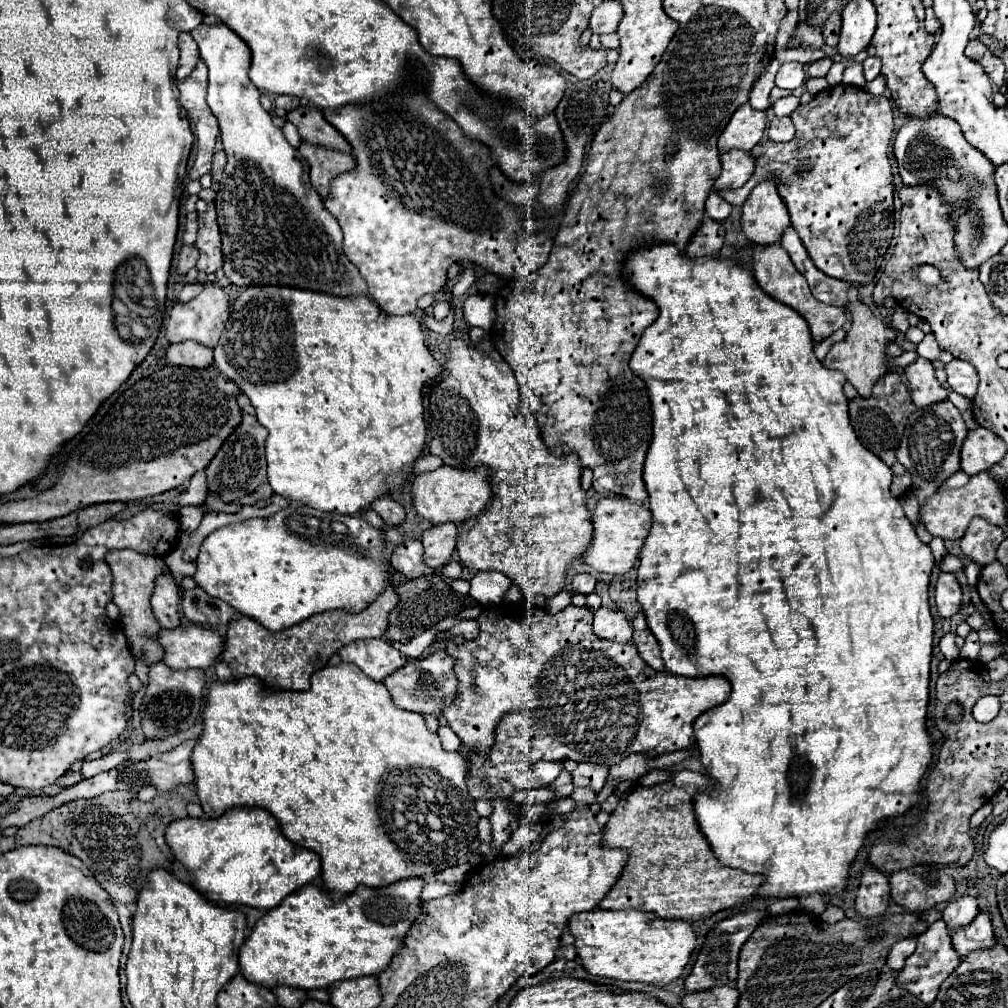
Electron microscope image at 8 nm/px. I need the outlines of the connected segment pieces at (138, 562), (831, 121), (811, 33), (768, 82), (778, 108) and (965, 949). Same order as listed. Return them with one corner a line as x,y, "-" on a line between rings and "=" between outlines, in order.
115,550
115,552
109,552
105,556
107,564
111,566
113,570
113,576
115,576
115,584
113,584
113,602
119,606
119,614
123,616
121,624
123,624
123,630
125,630
125,636
127,636
127,646
133,654
135,660
143,660
147,666
159,662
165,654
163,646
159,644
157,636
161,632
161,626
159,622
155,620
153,612
151,612
151,594
153,594
153,588
155,588
155,580
167,572
171,574
169,566
163,562
163,558
155,558
155,556
145,556
145,554
137,554
133,550
=
839,84
839,86
831,86
819,94
813,96
813,100
805,106
799,106
795,112
793,112
793,122
795,122
795,128
797,128
797,134
791,142
787,144
777,144
777,142
771,142
767,140
765,144
757,144
751,154
757,162
757,170
755,174
751,176
751,180
739,188
739,190
717,190
717,194
727,200
731,206
743,206
743,202
747,200
749,192
763,180
771,180
775,182
777,186
777,192
779,196
783,198
783,202
787,204
789,208
789,216
791,216
791,226
799,232
799,238
803,240
813,264
825,272
827,276
833,276
837,280
845,280
845,282
855,282
855,284
869,284
873,282
877,270
881,268
881,262
883,262
883,256
889,248
889,242
891,242
891,236
893,236
893,174
891,174
891,164
889,164
889,158
887,158
887,148
889,148
889,142
891,142
891,134
893,134
893,112
891,112
891,102
887,100
885,96
873,96
869,92
865,92
863,88
857,88
857,86
849,86
849,84
=
801,20
795,28
795,34
787,48
809,48
809,50
819,50
825,46
825,40
821,36
821,26
813,26
805,20
=
773,58
771,64
761,72
759,80
753,84
753,90
749,94
749,104
753,108
757,108
757,110
767,110
769,108
769,92
775,86
773,80
775,80
775,74
777,74
779,66
781,66
779,60
=
785,96
785,98
779,98
773,106
773,112
775,116
789,116
795,108
799,106
799,96
=
979,912
979,916
967,928
953,934
953,948
961,960
975,950
987,950
993,946
995,946
995,936
987,912

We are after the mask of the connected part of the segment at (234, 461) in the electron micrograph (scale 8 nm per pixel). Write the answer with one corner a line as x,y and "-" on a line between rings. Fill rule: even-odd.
243,414
241,426
233,430
233,434
225,440
223,448
205,468
207,474
207,490
217,494
225,504
231,504
251,492
255,492
261,484
267,482
267,464
265,464
265,438
267,428
263,428
255,416

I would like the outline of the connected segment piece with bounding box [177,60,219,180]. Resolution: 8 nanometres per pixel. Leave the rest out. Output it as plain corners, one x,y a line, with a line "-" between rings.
203,60
197,62
195,70
185,78
177,80
179,88
179,102
187,110
189,122
193,124
195,138
197,138
197,156
195,162
189,170
191,180
199,180
203,174
211,170
211,158
213,158
213,148
219,136
217,120
211,114
205,94
207,94
207,66

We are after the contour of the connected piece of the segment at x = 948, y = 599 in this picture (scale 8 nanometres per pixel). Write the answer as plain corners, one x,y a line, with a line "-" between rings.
941,574
935,586
935,602
939,608
939,614
943,618
951,618
959,612
961,606
961,586
955,578
955,574

